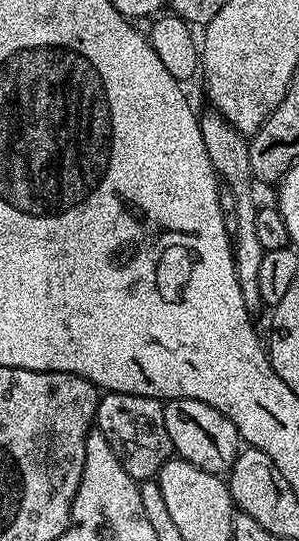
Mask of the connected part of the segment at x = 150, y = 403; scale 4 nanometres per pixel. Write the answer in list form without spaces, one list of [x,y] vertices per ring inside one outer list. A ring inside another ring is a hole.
[[[106,392],[98,400],[96,428],[111,443],[111,451],[123,463],[123,471],[138,483],[156,478],[166,461],[174,456],[171,435],[167,435],[165,411],[156,397]]]

